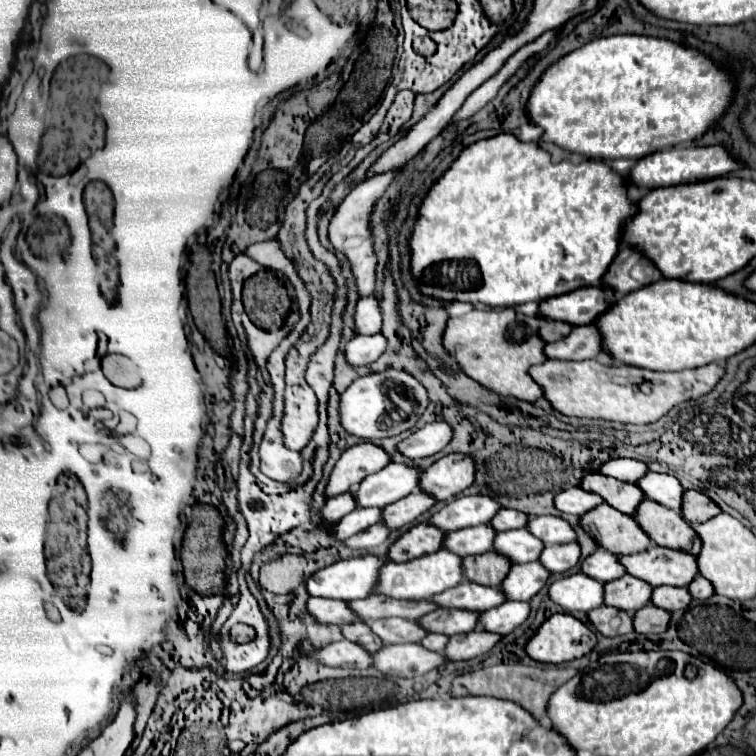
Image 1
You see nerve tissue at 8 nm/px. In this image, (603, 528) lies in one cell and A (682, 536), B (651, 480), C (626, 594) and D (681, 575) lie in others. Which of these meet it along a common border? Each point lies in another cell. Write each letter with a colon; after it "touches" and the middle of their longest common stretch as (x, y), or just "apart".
A: touches (642, 529)
B: apart
C: apart
D: touches (636, 552)

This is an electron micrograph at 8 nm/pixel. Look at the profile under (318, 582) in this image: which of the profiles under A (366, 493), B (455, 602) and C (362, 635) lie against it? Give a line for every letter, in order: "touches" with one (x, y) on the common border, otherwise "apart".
A: apart
B: apart
C: apart

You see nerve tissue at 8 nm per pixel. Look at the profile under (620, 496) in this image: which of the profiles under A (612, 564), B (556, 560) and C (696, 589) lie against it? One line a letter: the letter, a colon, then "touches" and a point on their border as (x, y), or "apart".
A: apart
B: apart
C: apart

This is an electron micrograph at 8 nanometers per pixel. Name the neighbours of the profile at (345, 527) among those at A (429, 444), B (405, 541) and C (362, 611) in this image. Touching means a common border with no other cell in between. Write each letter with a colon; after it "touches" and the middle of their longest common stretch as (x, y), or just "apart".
A: apart
B: apart
C: apart

